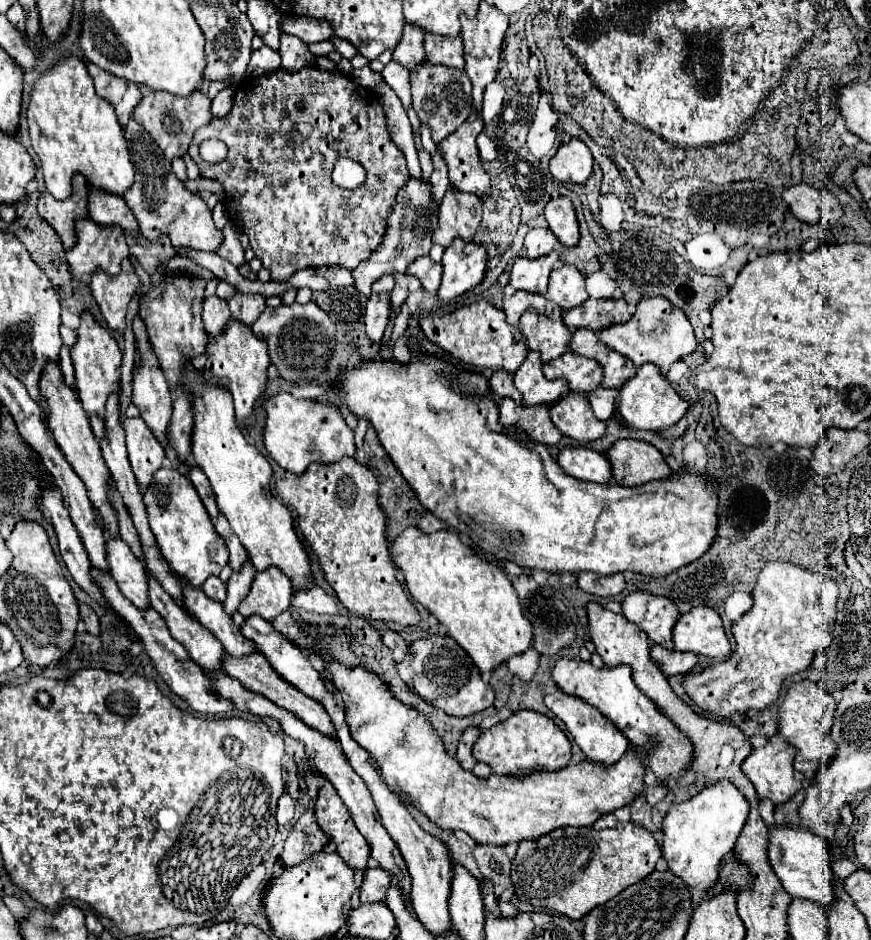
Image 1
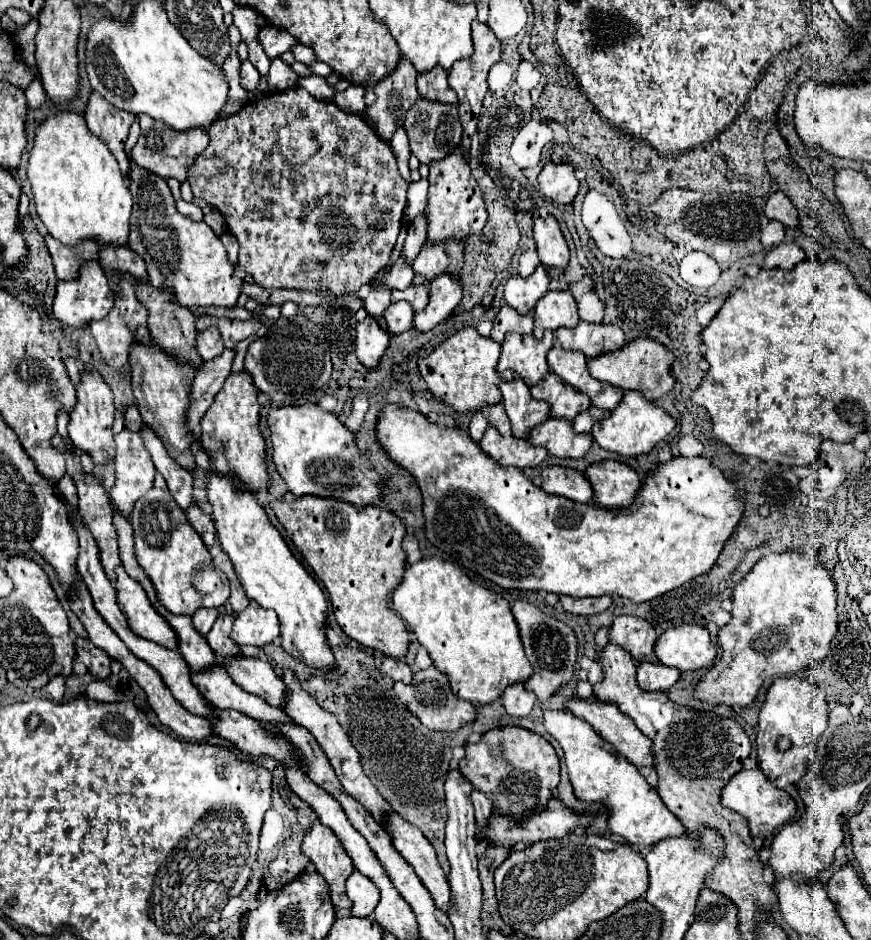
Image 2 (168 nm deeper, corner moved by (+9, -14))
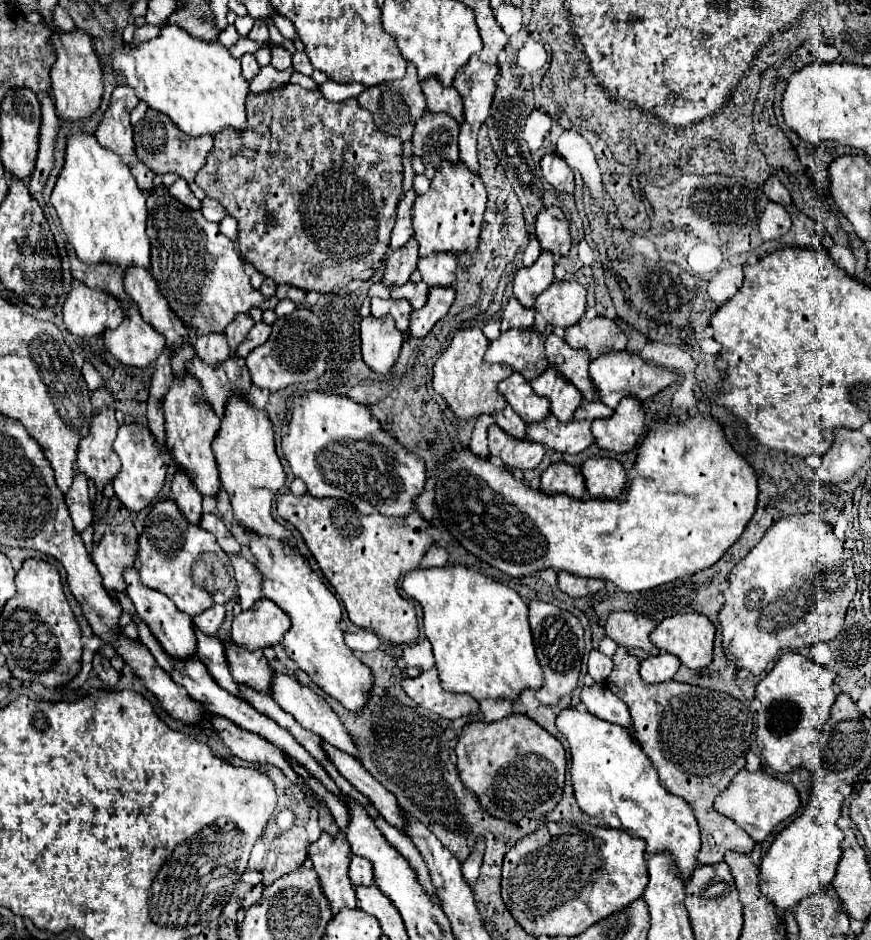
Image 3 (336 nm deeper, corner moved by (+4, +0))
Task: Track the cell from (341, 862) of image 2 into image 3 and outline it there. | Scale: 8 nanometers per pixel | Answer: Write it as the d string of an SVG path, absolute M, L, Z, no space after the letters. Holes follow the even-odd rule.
M321 834L321 838L309 844L309 860L319 878L319 886L331 904L333 916L341 908L357 908L357 898L353 894L353 884L347 876L349 868L349 844L345 836L331 838Z

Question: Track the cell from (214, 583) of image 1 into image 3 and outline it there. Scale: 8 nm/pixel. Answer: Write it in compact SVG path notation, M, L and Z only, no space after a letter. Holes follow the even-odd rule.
M211 606L209 610L205 610L197 618L193 618L193 622L205 636L217 636L217 632L223 624L223 618L225 618L225 608L223 606Z

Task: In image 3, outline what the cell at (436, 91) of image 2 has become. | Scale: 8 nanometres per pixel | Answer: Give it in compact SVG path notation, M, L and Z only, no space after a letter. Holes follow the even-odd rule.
M429 78L421 84L423 88L423 94L425 94L425 102L427 102L427 110L431 114L449 114L457 120L457 124L463 122L463 102L461 102L461 96L457 94L457 90L451 86L451 88L445 88L441 86L437 80Z

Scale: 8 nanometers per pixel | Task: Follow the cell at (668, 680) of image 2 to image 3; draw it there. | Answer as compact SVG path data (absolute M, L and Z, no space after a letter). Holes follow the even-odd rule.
M659 654L659 656L651 656L647 660L641 662L641 678L649 684L659 684L659 682L665 682L665 680L671 680L675 676L675 672L679 670L681 662L677 656L671 656L671 654Z

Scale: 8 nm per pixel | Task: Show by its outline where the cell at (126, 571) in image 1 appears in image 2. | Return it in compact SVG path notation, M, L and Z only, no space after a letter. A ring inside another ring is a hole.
M122 564L116 568L114 588L116 588L120 610L124 612L132 632L136 632L138 636L142 636L142 638L146 638L150 642L156 642L156 644L160 644L164 648L174 650L176 648L176 634L174 634L174 630L152 608L144 588L126 574Z

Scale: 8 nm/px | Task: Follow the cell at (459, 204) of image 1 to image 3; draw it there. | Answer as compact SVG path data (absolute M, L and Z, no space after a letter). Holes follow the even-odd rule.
M431 254L427 258L419 260L419 272L423 276L423 282L429 288L447 288L455 282L455 268L457 268L457 256L455 254Z

